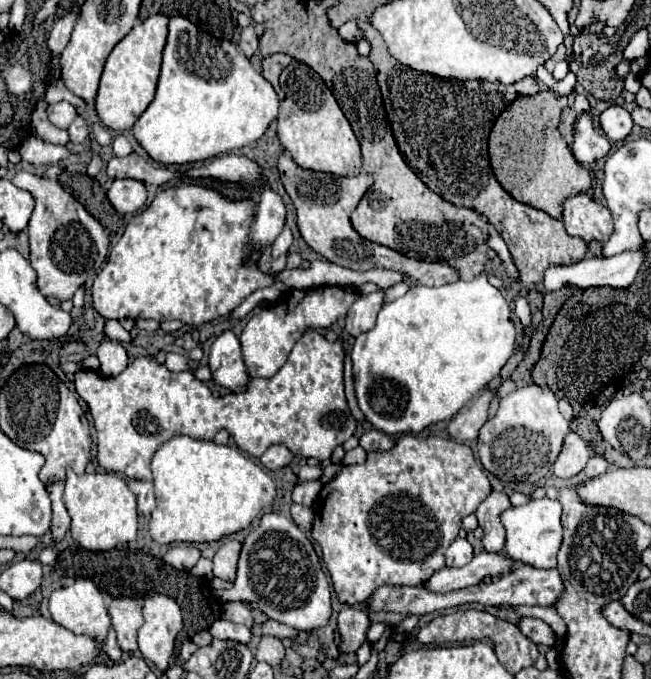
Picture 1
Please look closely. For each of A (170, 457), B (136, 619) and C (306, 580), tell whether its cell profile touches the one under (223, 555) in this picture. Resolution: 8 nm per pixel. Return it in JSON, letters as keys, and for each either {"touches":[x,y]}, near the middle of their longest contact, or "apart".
{"A":{"touches":[225,538]},"B":"apart","C":{"touches":[238,559]}}

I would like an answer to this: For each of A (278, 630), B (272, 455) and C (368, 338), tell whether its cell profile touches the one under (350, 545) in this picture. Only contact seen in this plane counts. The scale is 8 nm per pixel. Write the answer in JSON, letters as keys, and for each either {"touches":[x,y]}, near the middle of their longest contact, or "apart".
{"A":"apart","B":"apart","C":{"touches":[407,433]}}

